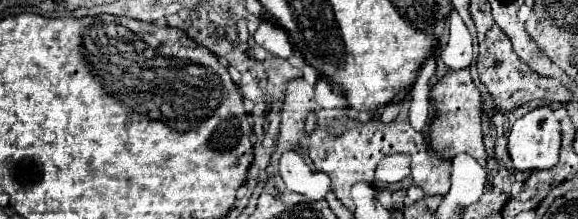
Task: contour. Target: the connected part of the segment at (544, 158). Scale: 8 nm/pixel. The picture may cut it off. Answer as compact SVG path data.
M548 106L536 108L516 120L512 126L512 132L508 136L508 150L514 166L518 170L540 170L540 168L552 168L558 162L560 152L560 140L562 140L562 128L560 120L556 120L554 110Z

